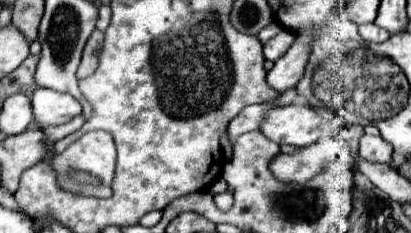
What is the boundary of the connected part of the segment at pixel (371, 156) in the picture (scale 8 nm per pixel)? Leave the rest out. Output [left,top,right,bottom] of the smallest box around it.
[360,135,392,163]

